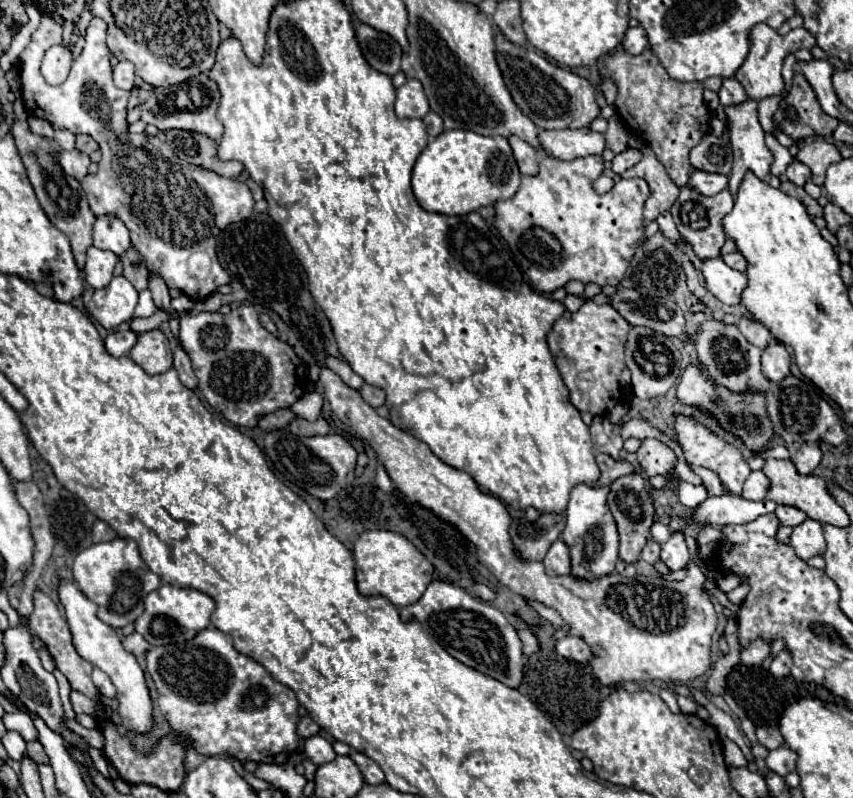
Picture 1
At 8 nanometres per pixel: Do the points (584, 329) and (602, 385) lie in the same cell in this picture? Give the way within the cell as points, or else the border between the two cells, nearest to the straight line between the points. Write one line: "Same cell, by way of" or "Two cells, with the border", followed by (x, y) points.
Same cell, by way of (591, 359)

